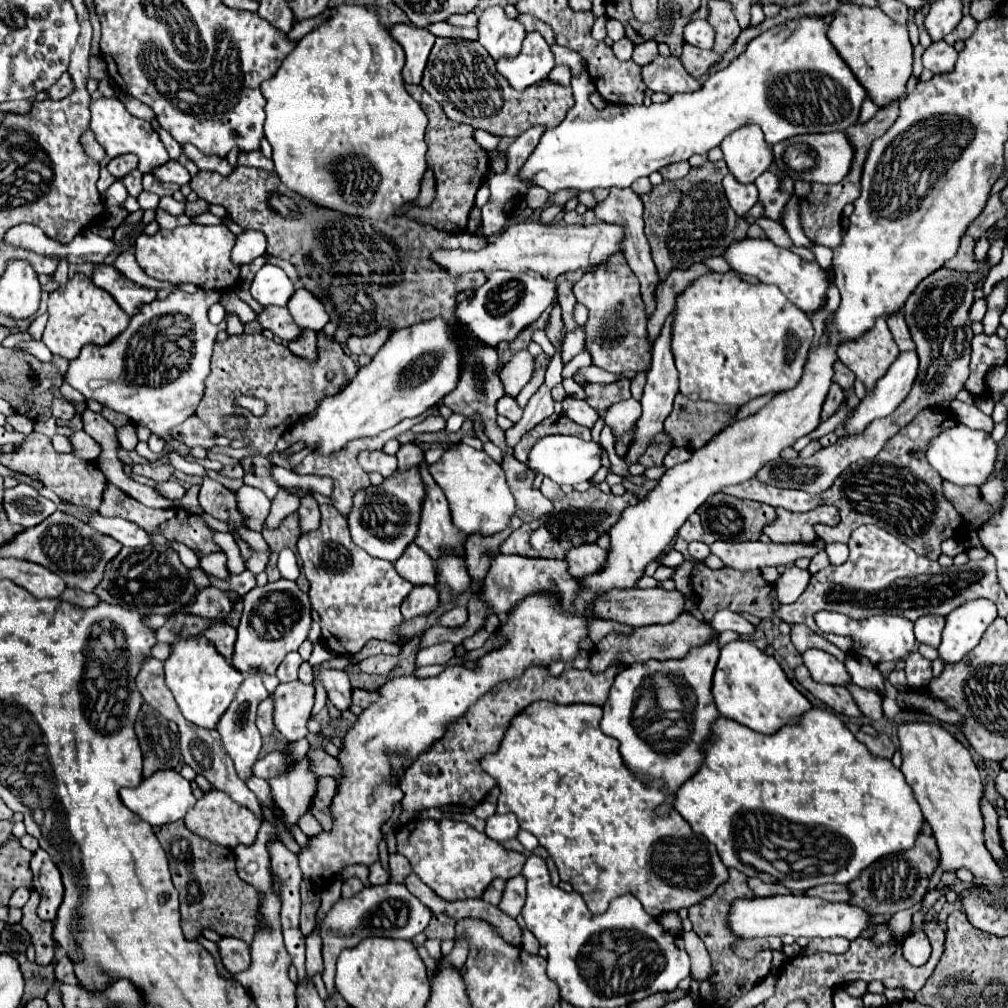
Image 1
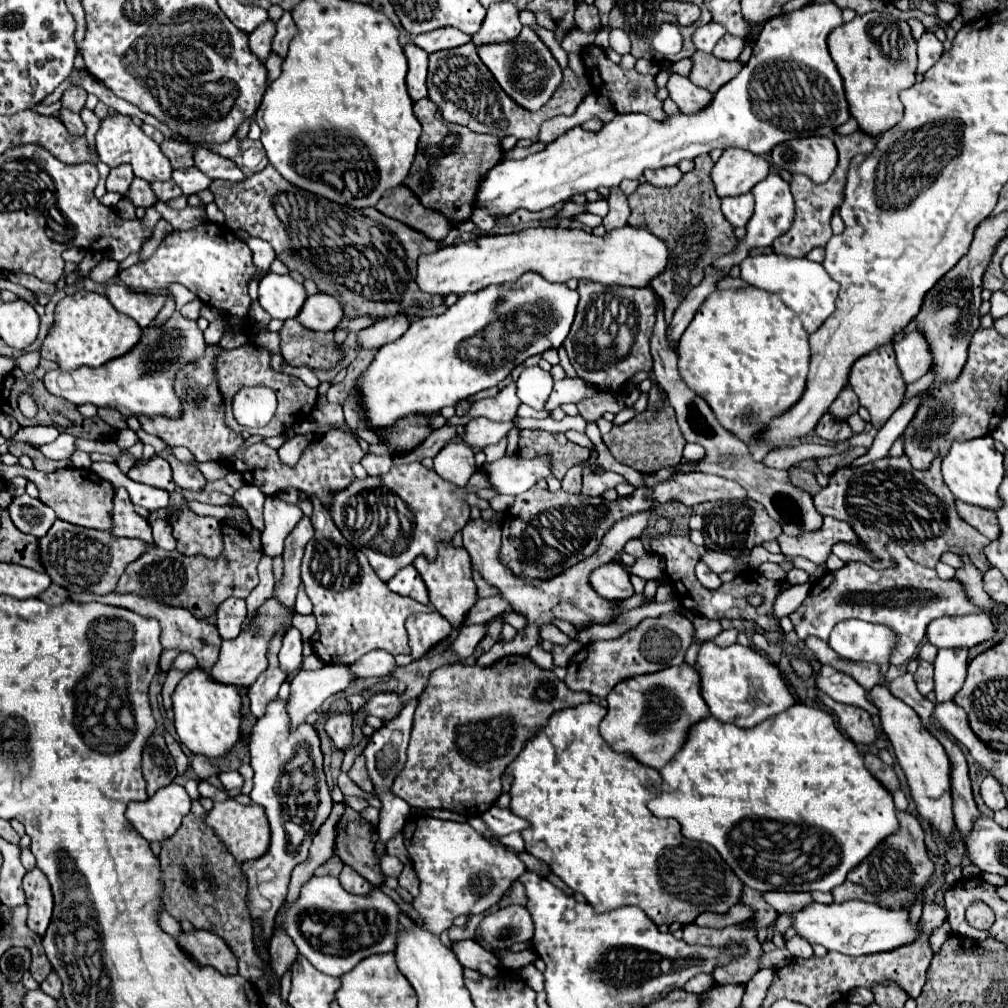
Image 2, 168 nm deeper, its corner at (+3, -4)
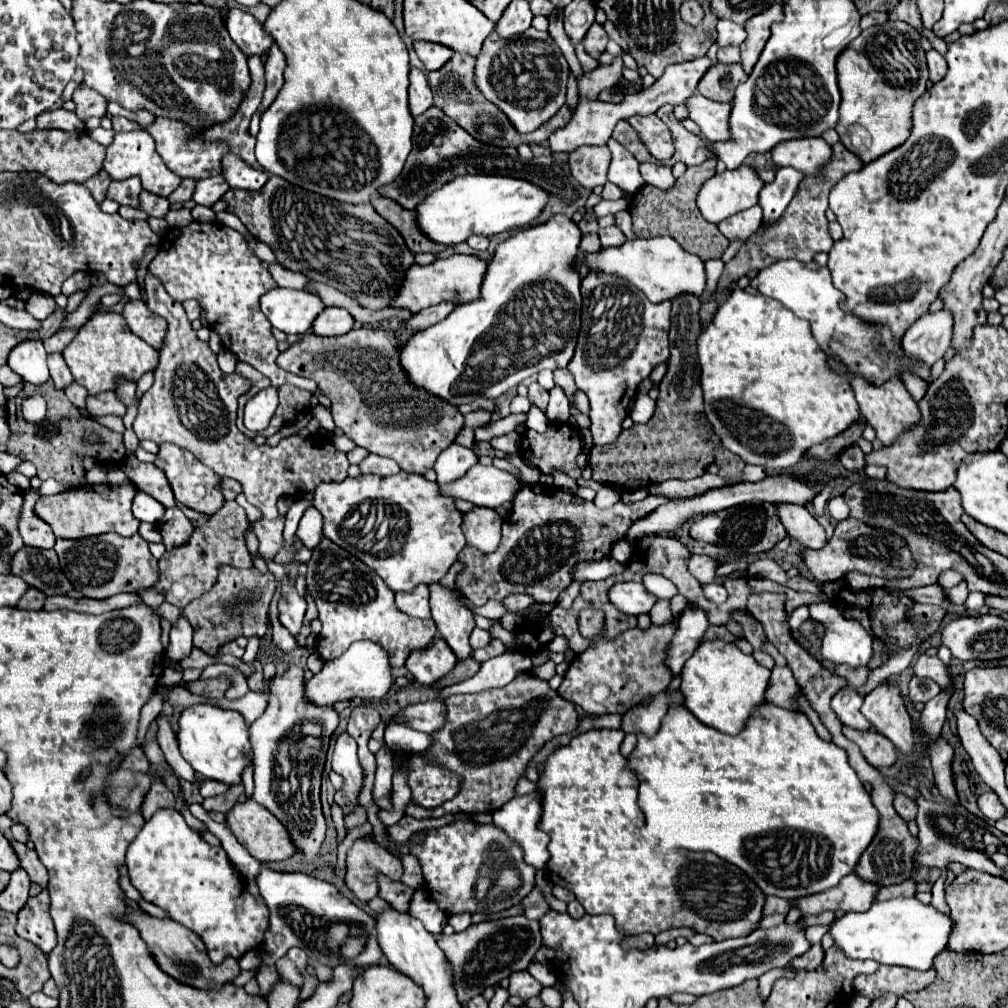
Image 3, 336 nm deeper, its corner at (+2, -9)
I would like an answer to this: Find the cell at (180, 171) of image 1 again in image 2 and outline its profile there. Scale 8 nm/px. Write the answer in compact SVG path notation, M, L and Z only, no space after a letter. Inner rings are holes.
M196 167L176 169L176 171L172 171L170 179L182 189L184 195L192 195L202 189L208 189L208 185L212 183L212 179L206 177L204 173L200 173L200 169L196 169Z

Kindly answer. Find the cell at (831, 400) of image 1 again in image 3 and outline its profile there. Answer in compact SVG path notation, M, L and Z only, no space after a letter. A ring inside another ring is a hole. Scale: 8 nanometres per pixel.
M851 446L849 450L845 450L845 454L841 454L839 460L847 472L861 474L865 470L865 454L861 452L859 446Z

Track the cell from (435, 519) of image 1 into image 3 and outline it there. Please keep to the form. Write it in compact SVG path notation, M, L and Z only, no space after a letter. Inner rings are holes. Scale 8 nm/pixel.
M433 584L429 590L433 620L441 638L455 652L457 660L465 660L473 652L469 644L471 630L475 628L473 612L459 602L459 594L455 590L447 590L441 584Z

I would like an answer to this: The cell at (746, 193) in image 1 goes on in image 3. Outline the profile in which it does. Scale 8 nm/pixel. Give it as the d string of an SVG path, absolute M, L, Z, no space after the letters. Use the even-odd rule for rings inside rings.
M753 206L745 212L737 212L737 214L729 216L725 222L719 224L719 230L729 242L747 240L751 234L755 234L759 230L761 222L763 222L761 206Z

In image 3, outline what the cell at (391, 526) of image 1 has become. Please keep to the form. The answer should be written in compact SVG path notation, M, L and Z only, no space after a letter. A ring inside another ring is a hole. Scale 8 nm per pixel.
M401 470L385 478L361 474L357 478L345 478L343 482L321 484L313 492L313 504L323 514L325 538L361 558L361 562L375 570L393 592L411 592L419 584L439 582L465 546L465 536L461 532L461 512L455 508L453 498L437 494L437 484L425 480L421 474L409 474Z

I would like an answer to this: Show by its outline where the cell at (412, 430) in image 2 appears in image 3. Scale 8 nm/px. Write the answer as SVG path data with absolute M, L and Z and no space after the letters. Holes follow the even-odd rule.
M359 328L335 338L305 336L299 344L279 354L277 364L319 384L319 390L331 400L337 428L357 446L393 458L405 472L425 474L433 468L441 450L457 438L463 428L463 414L447 400L413 386L401 368L399 352L397 332Z

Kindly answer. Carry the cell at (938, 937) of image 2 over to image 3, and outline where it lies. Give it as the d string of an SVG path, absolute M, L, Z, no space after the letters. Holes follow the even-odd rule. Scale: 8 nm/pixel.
M879 966L877 972L865 976L859 974L853 980L853 988L857 994L867 996L867 998L879 998L885 994L897 994L905 996L907 993L919 992L929 982L933 982L935 970L927 970L921 974L919 970L909 970L901 966Z

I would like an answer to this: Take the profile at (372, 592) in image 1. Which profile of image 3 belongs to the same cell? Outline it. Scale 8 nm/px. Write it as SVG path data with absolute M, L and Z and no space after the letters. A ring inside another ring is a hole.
M327 538L321 540L307 562L307 590L319 608L319 620L323 624L319 644L315 644L323 660L341 656L357 640L371 640L395 656L405 656L409 650L431 642L437 634L431 618L419 620L401 614L395 606L395 592L369 566Z

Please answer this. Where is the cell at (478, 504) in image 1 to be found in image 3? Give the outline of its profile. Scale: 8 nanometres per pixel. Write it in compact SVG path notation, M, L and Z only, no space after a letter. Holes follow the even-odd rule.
M451 444L437 456L433 470L437 472L437 482L453 482L467 474L467 470L477 464L477 456L471 448L461 444Z

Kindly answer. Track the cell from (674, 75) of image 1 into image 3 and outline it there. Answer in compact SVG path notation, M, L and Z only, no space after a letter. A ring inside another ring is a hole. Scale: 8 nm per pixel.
M695 94L687 102L689 108L689 118L695 120L701 128L701 136L711 140L711 142L725 142L731 138L731 128L729 128L729 114L731 114L731 102L721 104L707 100L701 94Z

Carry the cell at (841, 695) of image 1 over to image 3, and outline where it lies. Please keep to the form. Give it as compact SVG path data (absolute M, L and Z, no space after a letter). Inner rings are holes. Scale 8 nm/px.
M843 728L843 734L855 742L865 760L875 766L875 768L891 768L897 762L897 748L891 740L887 740L883 734L879 734L877 730L869 730L869 732L855 732L849 728Z

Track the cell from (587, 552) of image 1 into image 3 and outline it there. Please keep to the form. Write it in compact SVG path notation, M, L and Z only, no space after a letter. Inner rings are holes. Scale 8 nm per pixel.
M621 582L613 586L613 590L609 590L609 598L621 612L631 616L649 614L657 602L657 596L649 594L639 582Z

